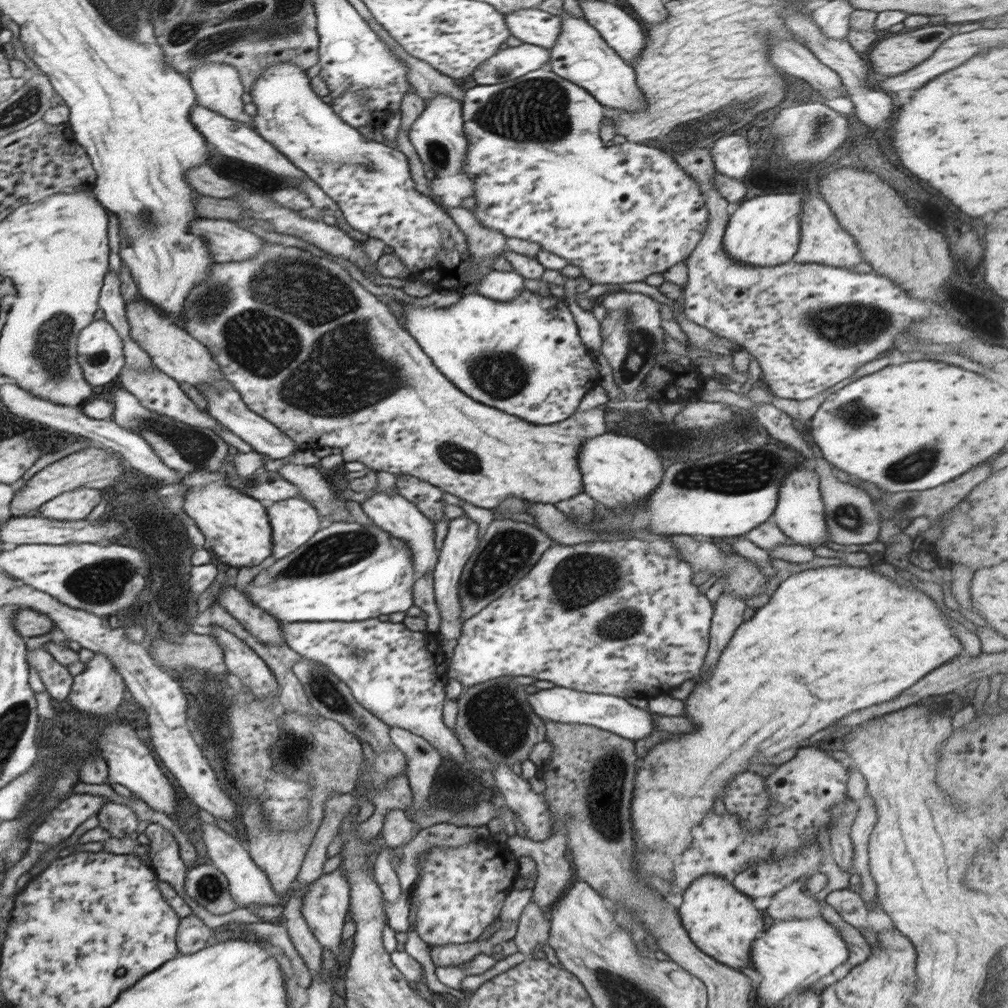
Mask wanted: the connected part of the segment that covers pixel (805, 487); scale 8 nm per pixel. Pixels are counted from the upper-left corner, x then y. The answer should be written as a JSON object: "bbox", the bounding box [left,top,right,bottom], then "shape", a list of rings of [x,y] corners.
{"bbox":[772,463,828,548],"shape":[[[812,463],[798,466],[786,476],[786,480],[780,485],[779,497],[772,517],[779,529],[798,545],[815,548],[815,546],[825,546],[828,542],[825,506],[819,491],[819,475],[813,469]]]}

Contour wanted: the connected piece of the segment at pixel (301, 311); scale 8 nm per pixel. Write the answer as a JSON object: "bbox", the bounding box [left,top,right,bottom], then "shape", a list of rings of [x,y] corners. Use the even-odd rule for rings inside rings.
{"bbox":[183,241,607,508],"shape":[[[266,241],[262,248],[248,260],[212,263],[209,268],[209,275],[188,293],[183,306],[183,315],[184,329],[208,349],[212,359],[220,365],[224,379],[234,389],[237,389],[247,408],[277,426],[295,442],[299,450],[334,448],[334,452],[342,452],[345,462],[362,462],[366,467],[374,469],[376,472],[383,471],[394,475],[414,476],[416,479],[437,486],[442,491],[458,496],[461,500],[480,508],[497,508],[501,502],[511,496],[528,500],[530,503],[556,504],[560,500],[571,499],[572,496],[584,492],[582,490],[582,476],[578,470],[578,448],[589,438],[607,432],[605,412],[598,410],[598,408],[582,413],[576,412],[562,422],[538,426],[521,418],[508,416],[506,412],[500,412],[496,408],[470,399],[470,396],[461,392],[459,388],[454,388],[454,384],[438,371],[432,360],[422,351],[418,342],[406,331],[404,326],[400,325],[399,320],[386,304],[386,300],[383,301],[383,299],[364,289],[362,284],[352,279],[348,270],[340,264],[322,256],[315,256],[312,252],[302,248],[286,247],[282,244]],[[344,414],[350,414],[350,416],[346,416],[348,422],[332,422],[332,418],[328,418],[328,416],[344,416]]]}

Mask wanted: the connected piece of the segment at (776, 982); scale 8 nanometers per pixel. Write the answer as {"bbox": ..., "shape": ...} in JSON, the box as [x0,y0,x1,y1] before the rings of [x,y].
{"bbox":[751,916,849,1006],"shape":[[[821,916],[814,918],[801,918],[798,920],[775,920],[770,928],[763,931],[762,934],[752,943],[751,956],[753,969],[760,974],[760,984],[756,988],[756,997],[760,1004],[764,1006],[772,1006],[778,1004],[780,1000],[786,998],[788,994],[796,996],[800,992],[807,990],[808,986],[812,986],[814,982],[820,980],[822,976],[828,976],[834,972],[834,968],[847,962],[849,958],[849,950],[845,940],[840,937],[840,933],[835,927],[832,927],[827,920]]]}

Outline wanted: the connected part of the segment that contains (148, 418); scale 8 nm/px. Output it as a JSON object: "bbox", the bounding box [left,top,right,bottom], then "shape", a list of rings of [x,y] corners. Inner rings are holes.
{"bbox":[112,389,228,476],"shape":[[[126,389],[112,392],[114,403],[113,420],[118,426],[139,434],[152,447],[155,455],[166,464],[166,467],[179,472],[182,476],[190,475],[196,470],[218,472],[228,456],[228,443],[224,442],[212,429],[191,427],[179,420],[156,414],[142,407],[140,400]]]}

